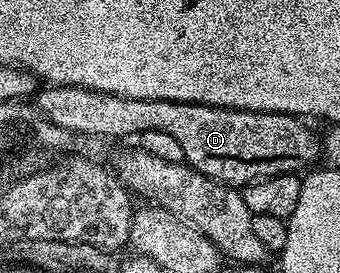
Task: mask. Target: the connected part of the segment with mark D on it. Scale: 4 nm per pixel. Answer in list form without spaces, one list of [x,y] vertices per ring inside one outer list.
[[[53,84],[43,85],[33,95],[32,102],[49,122],[64,128],[71,136],[95,134],[98,138],[133,139],[144,132],[168,132],[168,136],[173,136],[180,143],[180,148],[184,148],[185,165],[191,166],[204,176],[215,178],[225,186],[235,188],[251,186],[260,178],[271,178],[277,174],[298,174],[313,167],[317,163],[314,161],[322,154],[319,135],[314,135],[301,117],[292,114],[269,114],[263,110],[230,110],[227,106],[201,106],[195,102],[132,100],[79,86]]]

